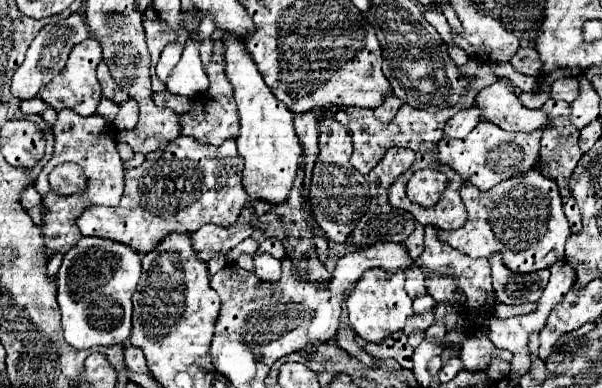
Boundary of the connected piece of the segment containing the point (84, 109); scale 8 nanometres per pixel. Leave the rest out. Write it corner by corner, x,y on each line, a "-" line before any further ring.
88,38
80,44
76,44
68,56
68,62
64,66
64,70
58,74
58,78
54,78
46,88
42,88
42,92
38,94
48,106
52,106
54,110
62,110
62,108
70,108
80,116
90,116
96,114
96,108
102,100
100,92
98,92
98,80
96,80
96,68
102,60
102,48
98,44
98,40

